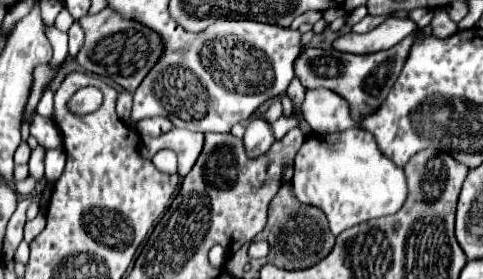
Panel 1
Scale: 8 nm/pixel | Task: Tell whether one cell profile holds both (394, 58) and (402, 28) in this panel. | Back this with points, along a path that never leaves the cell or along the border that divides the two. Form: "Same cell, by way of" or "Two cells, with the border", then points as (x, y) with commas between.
Two cells, with the border (331, 48), (351, 54), (377, 53), (378, 51), (391, 49), (406, 37), (413, 35)

